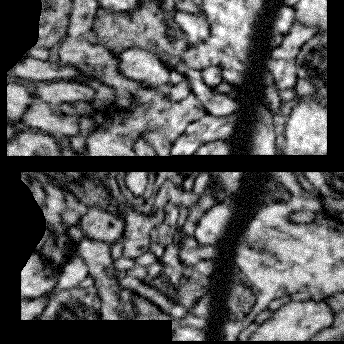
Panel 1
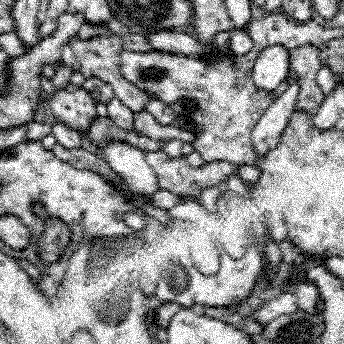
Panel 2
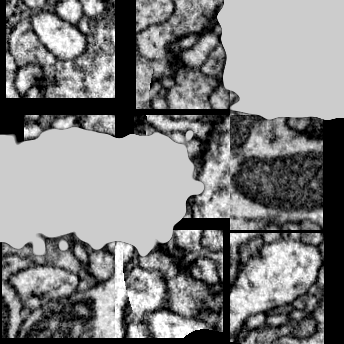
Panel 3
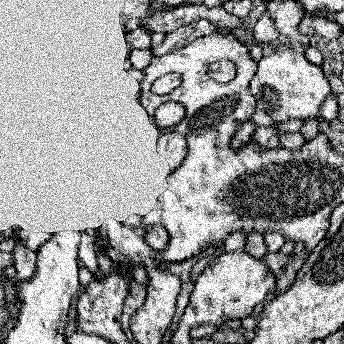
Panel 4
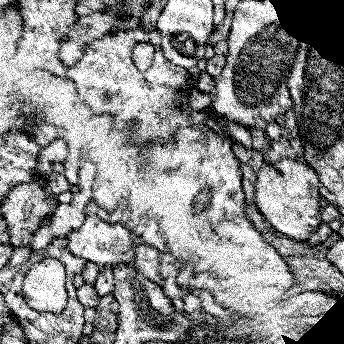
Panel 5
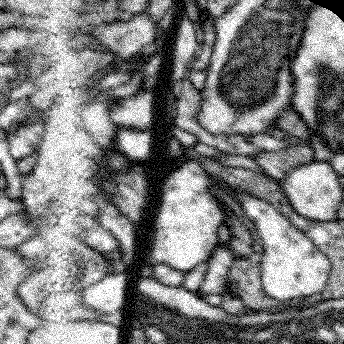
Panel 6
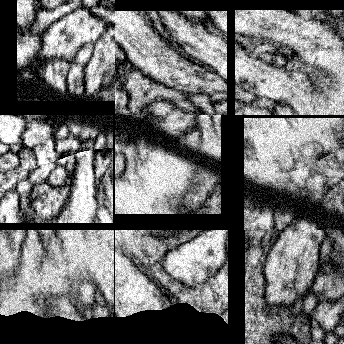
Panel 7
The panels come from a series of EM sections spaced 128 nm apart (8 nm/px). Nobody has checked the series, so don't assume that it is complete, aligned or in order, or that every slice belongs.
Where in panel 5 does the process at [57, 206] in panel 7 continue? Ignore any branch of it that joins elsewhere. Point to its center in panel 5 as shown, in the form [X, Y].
[106, 325]

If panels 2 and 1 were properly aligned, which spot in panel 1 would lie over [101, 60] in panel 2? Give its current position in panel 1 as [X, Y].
[132, 225]

